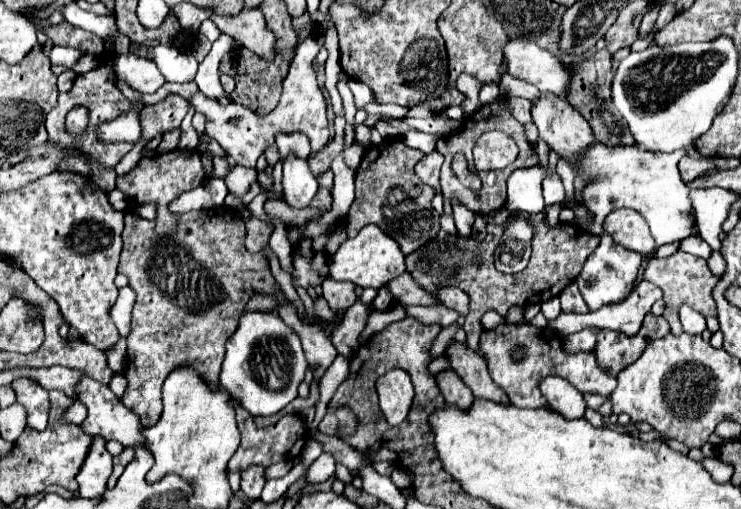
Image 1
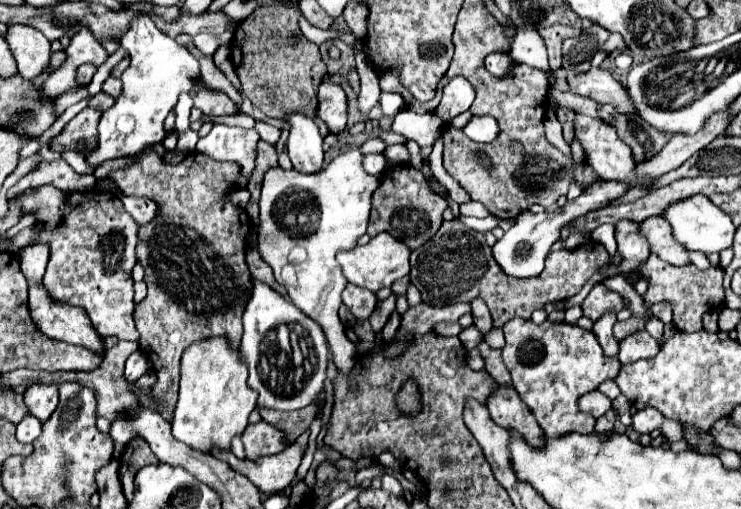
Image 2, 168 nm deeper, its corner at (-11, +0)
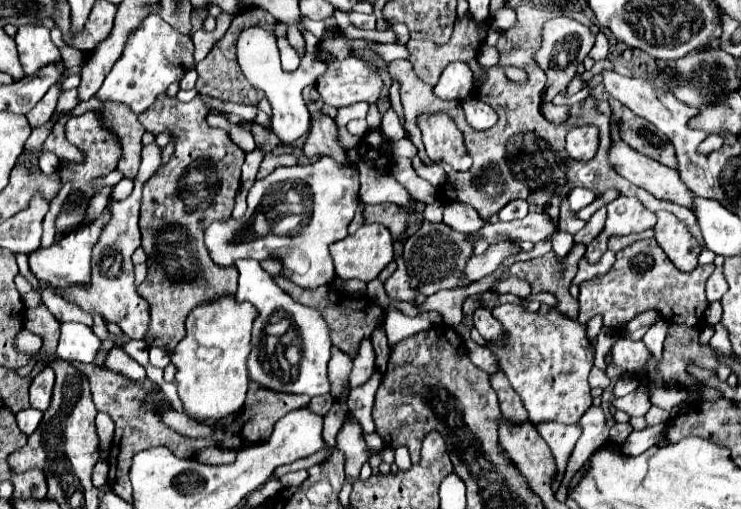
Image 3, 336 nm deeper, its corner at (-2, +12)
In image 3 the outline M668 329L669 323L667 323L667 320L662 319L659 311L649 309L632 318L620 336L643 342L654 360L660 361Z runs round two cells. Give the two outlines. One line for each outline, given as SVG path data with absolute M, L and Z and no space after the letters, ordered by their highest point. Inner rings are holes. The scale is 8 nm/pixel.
M645 310L645 312L641 312L641 314L638 314L638 316L635 316L635 318L632 318L632 320L628 322L628 325L623 329L620 336L629 340L641 341L642 337L644 337L644 333L650 329L651 325L661 319L662 317L659 315L658 310Z
M657 320L642 337L641 342L648 348L648 352L650 352L654 360L660 361L660 357L662 357L668 329L669 323L667 323L667 320Z

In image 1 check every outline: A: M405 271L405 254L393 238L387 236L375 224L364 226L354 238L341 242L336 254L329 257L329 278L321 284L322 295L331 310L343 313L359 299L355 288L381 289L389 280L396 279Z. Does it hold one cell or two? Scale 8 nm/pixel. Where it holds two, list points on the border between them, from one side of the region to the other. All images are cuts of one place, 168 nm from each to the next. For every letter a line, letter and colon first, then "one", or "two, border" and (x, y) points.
A: two, border (329, 277), (351, 281), (356, 286)

